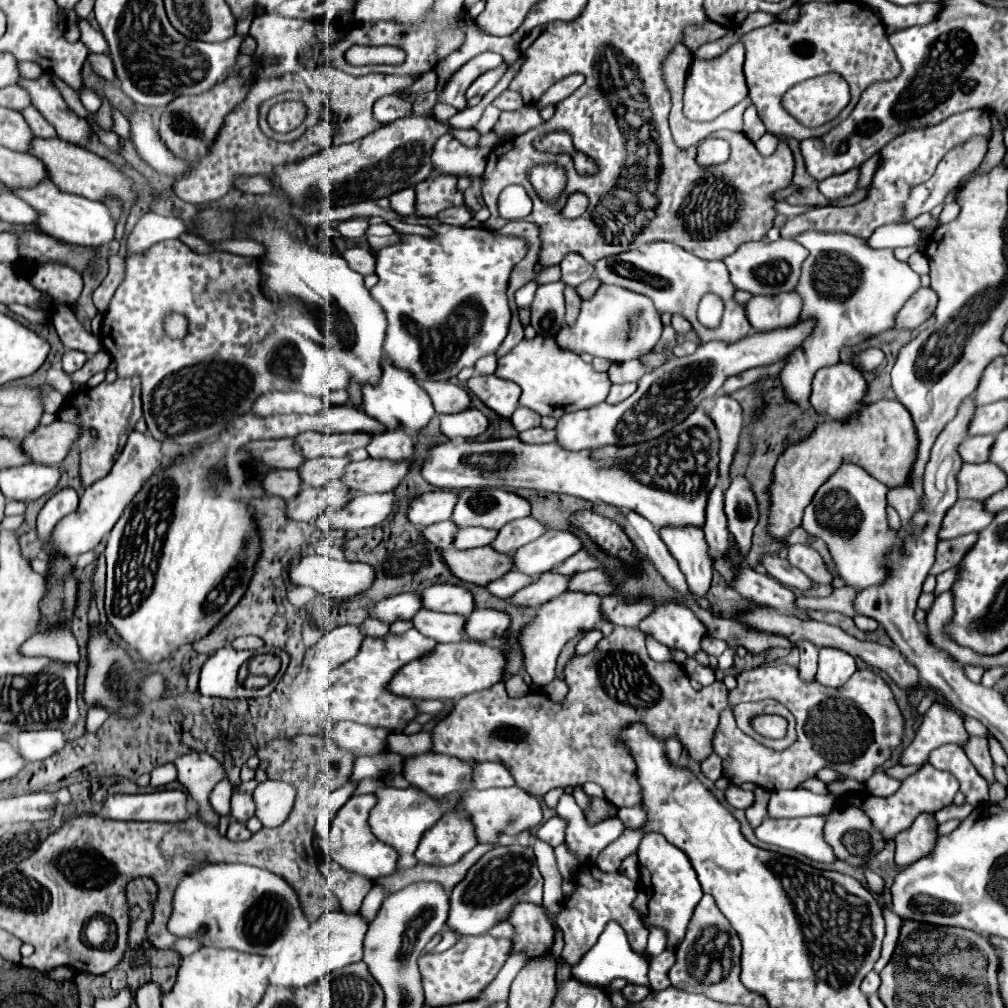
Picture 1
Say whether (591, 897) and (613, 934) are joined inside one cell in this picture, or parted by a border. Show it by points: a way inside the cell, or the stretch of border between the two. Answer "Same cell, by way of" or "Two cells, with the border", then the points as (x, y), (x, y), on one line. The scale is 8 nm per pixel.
Two cells, with the border (582, 958), (585, 952), (588, 952), (596, 944), (596, 941), (600, 938), (600, 935), (604, 932), (606, 925), (610, 921), (617, 921), (625, 931)

